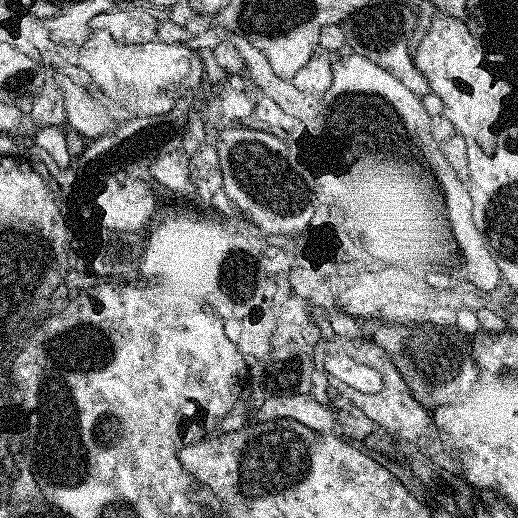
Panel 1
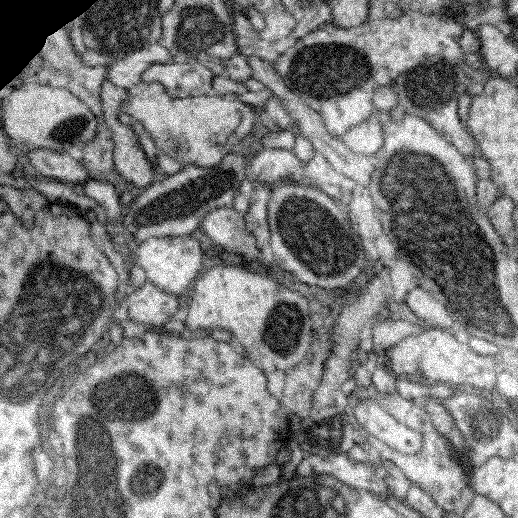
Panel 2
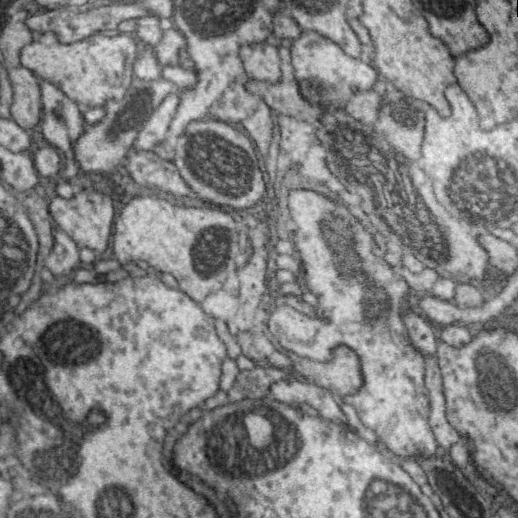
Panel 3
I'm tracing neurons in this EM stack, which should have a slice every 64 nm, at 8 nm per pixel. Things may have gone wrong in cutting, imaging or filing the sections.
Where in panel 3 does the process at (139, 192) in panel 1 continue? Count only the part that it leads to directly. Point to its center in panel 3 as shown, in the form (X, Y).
(88, 218)

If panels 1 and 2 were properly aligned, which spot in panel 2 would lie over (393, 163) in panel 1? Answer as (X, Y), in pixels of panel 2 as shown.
(441, 225)

